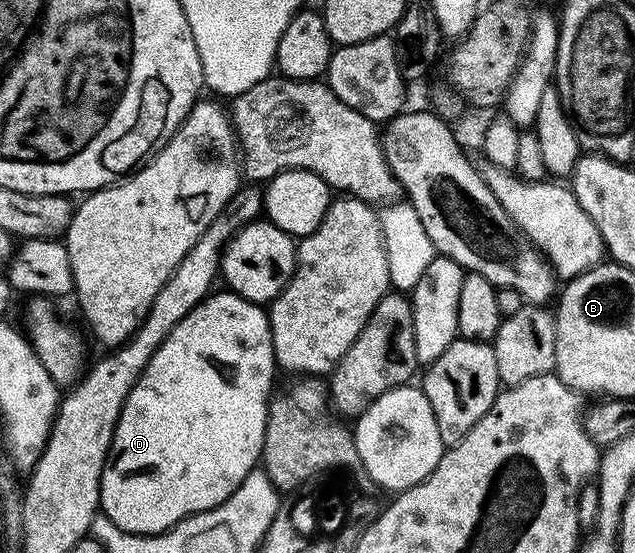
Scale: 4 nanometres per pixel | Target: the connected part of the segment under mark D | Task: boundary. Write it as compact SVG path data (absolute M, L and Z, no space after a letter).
M230 291L212 292L173 331L169 331L169 339L161 343L161 347L149 359L141 379L129 391L129 399L125 399L125 407L119 416L119 422L115 428L115 434L111 440L111 450L107 453L107 465L103 468L101 483L99 484L99 503L101 511L122 533L137 533L140 535L154 535L166 533L168 529L195 513L204 513L229 499L237 487L260 464L263 456L263 440L267 430L267 410L272 400L271 384L275 381L277 366L275 352L273 351L273 339L271 338L271 318L265 312L264 306L254 305L252 301L246 301Z

